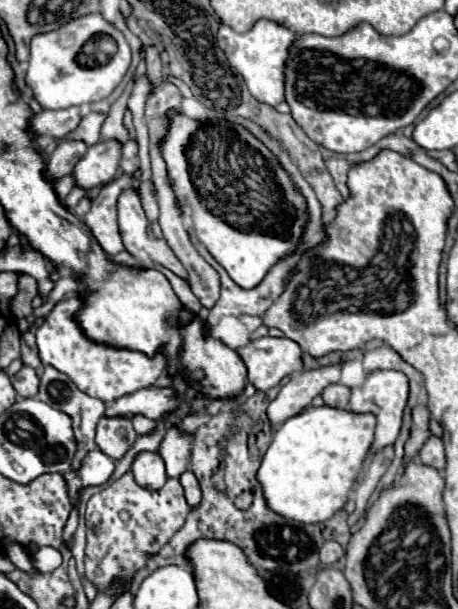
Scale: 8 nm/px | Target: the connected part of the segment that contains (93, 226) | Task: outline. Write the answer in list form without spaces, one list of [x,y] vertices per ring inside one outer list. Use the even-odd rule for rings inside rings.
[[[122,174],[120,178],[104,184],[100,194],[92,200],[90,212],[82,218],[106,256],[114,256],[124,250],[120,232],[116,230],[116,198],[120,196],[120,190],[124,190],[124,186],[138,188],[138,178],[140,174],[132,178],[128,178],[128,174]]]

